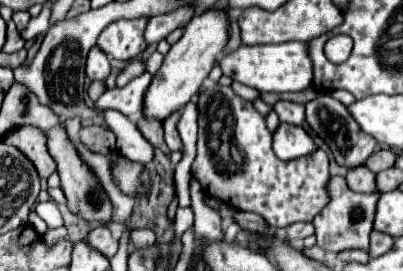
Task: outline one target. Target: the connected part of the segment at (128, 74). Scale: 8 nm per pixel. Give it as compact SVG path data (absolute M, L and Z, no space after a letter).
M130 61L130 63L126 65L126 69L118 75L116 85L118 85L118 87L124 87L128 81L132 81L134 77L138 77L140 73L144 73L144 63L140 63L140 61Z

